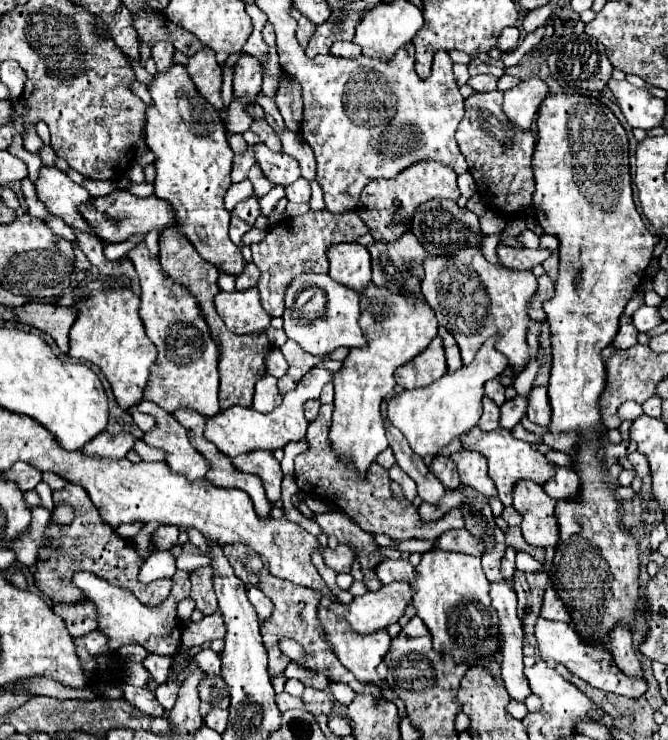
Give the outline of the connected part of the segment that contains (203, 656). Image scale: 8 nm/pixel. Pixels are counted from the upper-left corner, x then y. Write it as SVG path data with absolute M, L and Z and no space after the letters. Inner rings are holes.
M205 649L205 651L199 651L187 665L197 665L201 667L207 675L219 675L219 655L211 649Z

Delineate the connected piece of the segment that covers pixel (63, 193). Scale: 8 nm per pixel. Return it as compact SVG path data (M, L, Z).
M41 167L39 181L35 185L37 197L45 203L45 207L59 215L69 227L95 235L95 229L83 219L79 207L91 201L91 195L85 187L73 183L63 171L57 167Z

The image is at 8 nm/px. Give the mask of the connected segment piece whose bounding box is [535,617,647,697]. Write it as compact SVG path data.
M539 617L535 623L535 639L537 639L537 659L561 663L573 675L581 677L583 681L587 681L589 685L593 685L601 691L609 691L609 693L623 695L623 697L641 697L647 691L647 681L645 679L627 679L615 667L615 661L605 647L583 647L583 643L579 643L579 635L575 635L575 631L571 631L571 623L547 621L547 619Z

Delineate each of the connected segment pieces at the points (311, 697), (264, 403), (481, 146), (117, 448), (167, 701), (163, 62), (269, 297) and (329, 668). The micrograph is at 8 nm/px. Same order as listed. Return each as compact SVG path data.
M305 687L301 699L305 701L309 713L313 713L313 715L321 715L321 713L329 715L333 705L335 705L333 699L325 691L319 691L319 689L313 689L313 687Z
M263 375L255 385L253 409L259 413L269 413L281 403L281 393L277 391L277 379L271 375Z
M499 89L475 93L465 99L465 115L457 129L457 143L477 183L477 193L483 197L483 201L487 201L487 207L491 211L509 219L531 205L531 195L535 191L531 163L535 139L531 133L523 133L515 127L509 129L501 105L503 93Z
M103 433L103 435L97 435L95 441L87 443L87 447L83 449L83 453L87 457L99 457L99 459L113 459L113 461L119 461L123 459L131 447L133 447L133 441L135 437L133 435L111 435L111 433Z
M167 683L163 687L157 687L155 695L157 695L157 703L165 709L165 711L171 711L173 705L175 705L175 699L177 699L177 691L179 691L179 685L177 683Z
M161 41L161 43L155 43L151 47L151 57L155 59L157 63L157 71L167 71L167 67L171 67L171 57L173 57L173 51L175 47L167 41Z
M329 209L323 211L307 211L305 215L283 219L267 229L267 235L261 243L253 243L253 263L259 267L261 277L257 283L257 289L261 293L261 303L265 311L271 317L283 315L285 311L285 289L291 285L291 281L301 273L327 273L329 271L329 259L327 249L335 243L343 241L357 241L357 237L367 235L369 229L359 217L357 209L343 211L343 213L331 213Z
M231 543L231 545L225 545L223 547L223 553L225 557L229 559L233 571L245 581L245 583L251 583L255 587L259 587L275 605L273 609L273 615L261 623L261 637L263 637L263 645L269 653L269 675L281 675L285 671L285 667L289 665L289 659L281 659L281 651L277 647L279 639L281 637L295 637L295 641L301 643L301 647L305 649L305 667L307 669L313 669L313 671L319 671L323 675L329 677L329 681L341 681L345 685L349 685L355 693L371 693L371 695L383 695L383 691L379 687L369 687L369 685L363 685L355 679L355 675L351 671L347 671L347 667L343 667L339 663L339 659L335 659L333 651L325 645L325 639L323 639L323 631L319 631L319 619L317 619L317 605L321 601L321 593L315 591L315 589L309 589L309 587L303 587L303 585L295 585L291 581L283 581L279 577L273 577L265 567L259 571L259 573L251 573L247 567L245 567L245 561L247 561L247 555L251 553L251 549L247 549L243 543Z

